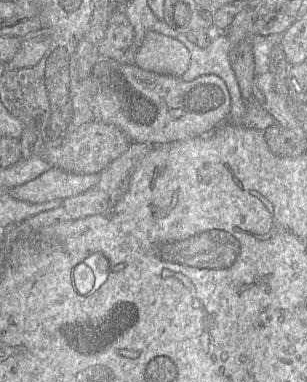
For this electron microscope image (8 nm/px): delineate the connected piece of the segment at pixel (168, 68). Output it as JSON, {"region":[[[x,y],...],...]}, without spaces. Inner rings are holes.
{"region":[[[149,31],[138,48],[134,65],[150,72],[180,77],[190,64],[184,44],[155,31]]]}

